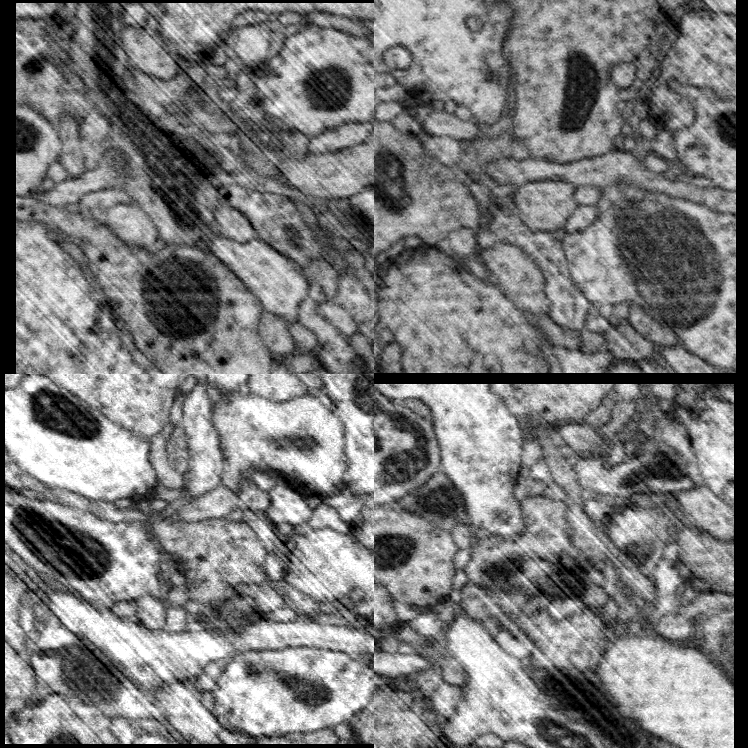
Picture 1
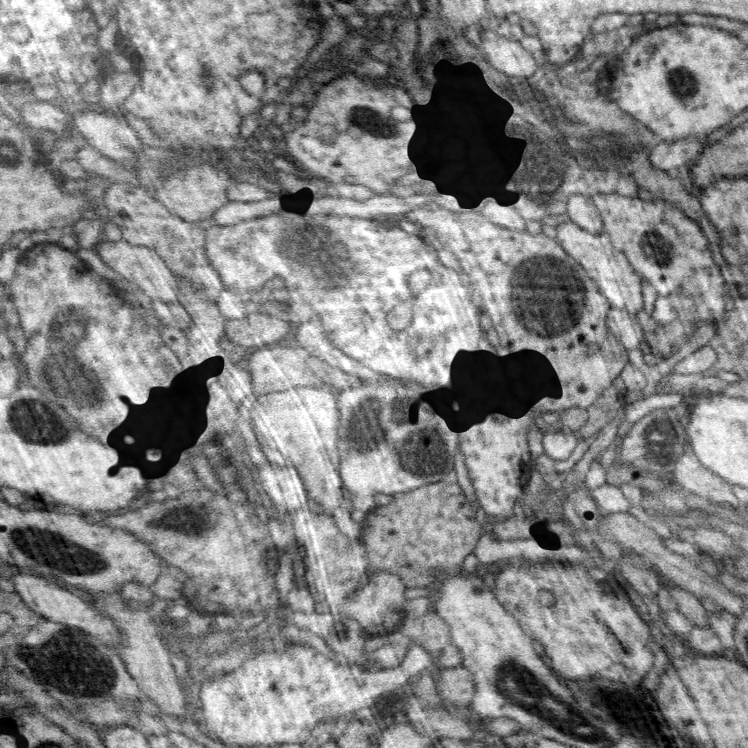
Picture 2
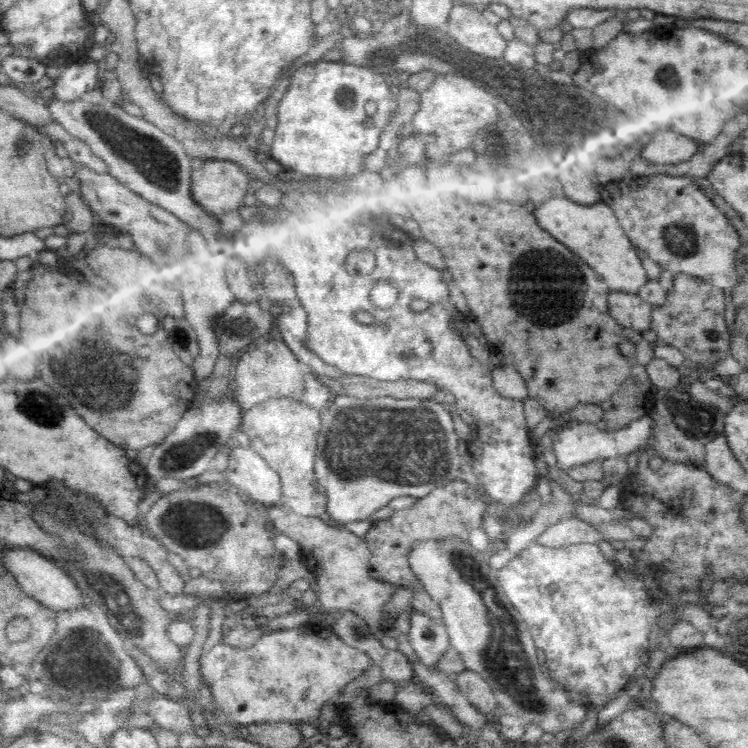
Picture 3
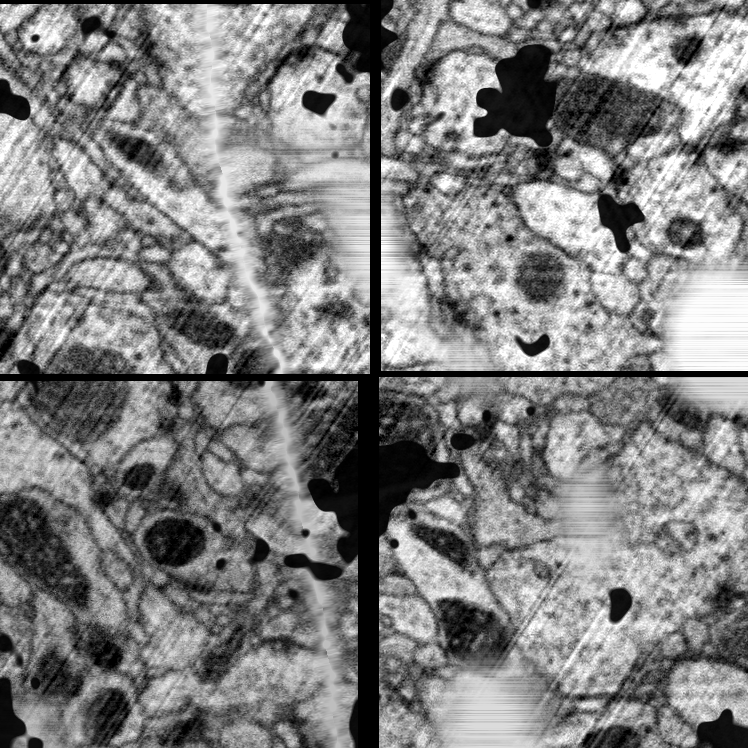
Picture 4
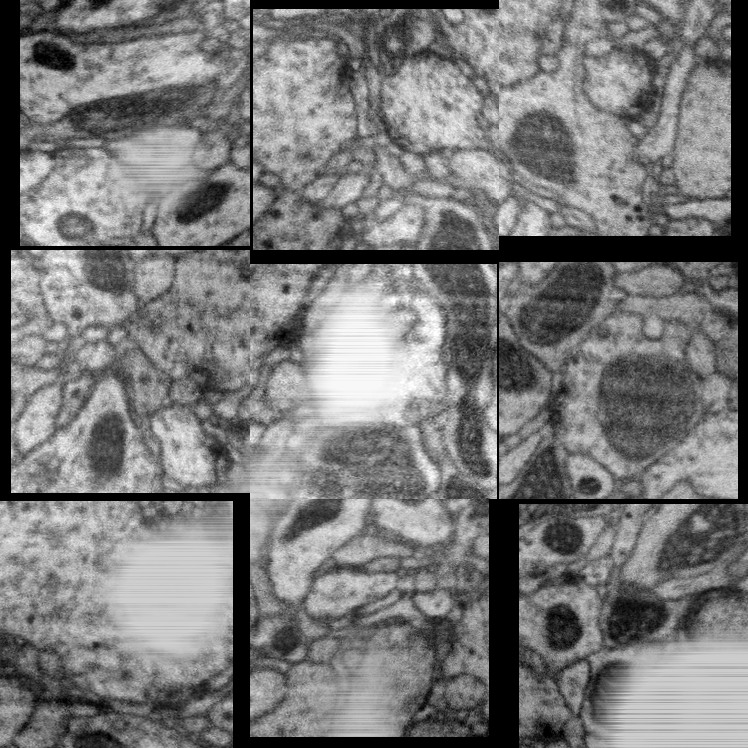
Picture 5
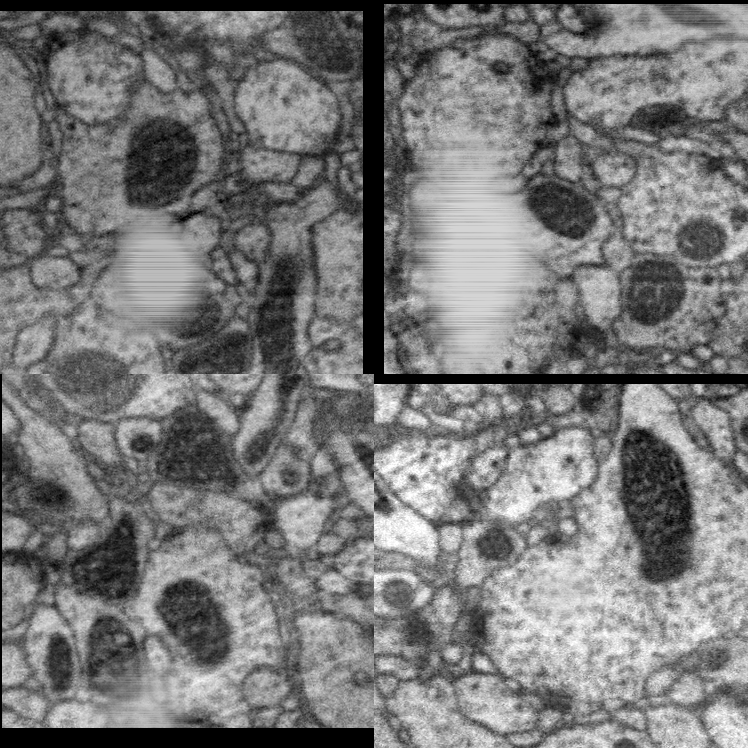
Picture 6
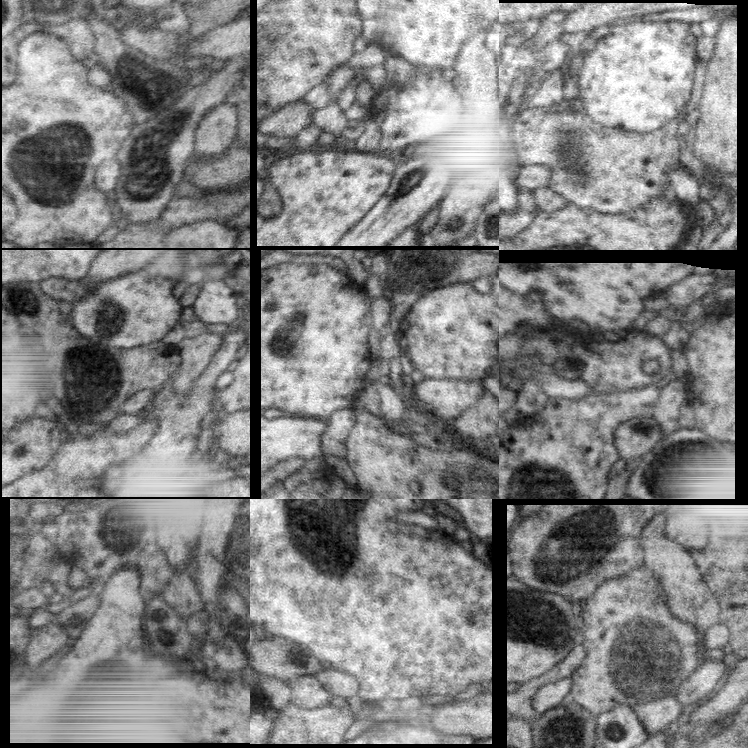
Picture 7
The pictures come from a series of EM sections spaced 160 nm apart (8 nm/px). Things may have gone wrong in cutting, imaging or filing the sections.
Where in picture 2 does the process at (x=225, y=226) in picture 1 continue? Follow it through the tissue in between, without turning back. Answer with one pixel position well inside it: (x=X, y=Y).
(x=583, y=211)

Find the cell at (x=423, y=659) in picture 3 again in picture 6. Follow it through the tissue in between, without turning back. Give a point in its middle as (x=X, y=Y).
(x=388, y=593)

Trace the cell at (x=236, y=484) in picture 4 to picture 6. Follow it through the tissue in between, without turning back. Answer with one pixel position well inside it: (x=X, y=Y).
(x=210, y=404)

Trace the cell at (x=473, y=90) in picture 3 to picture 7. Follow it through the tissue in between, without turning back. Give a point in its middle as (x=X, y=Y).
(x=290, y=338)

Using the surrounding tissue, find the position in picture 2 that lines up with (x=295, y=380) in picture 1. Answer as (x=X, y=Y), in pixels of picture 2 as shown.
(x=307, y=374)

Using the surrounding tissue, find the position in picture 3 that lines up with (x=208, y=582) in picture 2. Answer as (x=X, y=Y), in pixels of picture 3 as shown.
(x=215, y=578)

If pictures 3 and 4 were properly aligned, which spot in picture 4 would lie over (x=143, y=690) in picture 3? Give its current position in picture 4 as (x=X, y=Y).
(x=119, y=707)

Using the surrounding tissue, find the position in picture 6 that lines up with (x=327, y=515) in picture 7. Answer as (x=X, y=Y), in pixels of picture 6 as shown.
(x=659, y=538)

